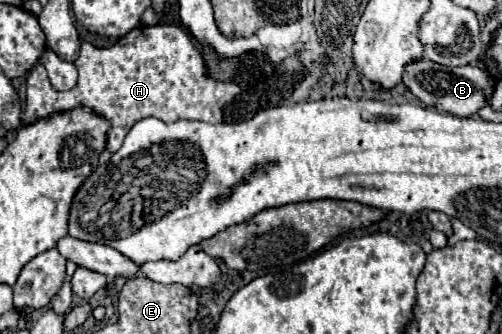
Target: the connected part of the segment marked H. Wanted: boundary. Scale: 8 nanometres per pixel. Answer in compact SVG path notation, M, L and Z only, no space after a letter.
M139 26L125 34L119 42L109 48L95 48L83 42L81 54L75 60L79 80L69 92L53 90L43 64L37 62L27 74L27 106L19 128L51 118L57 112L89 108L93 114L109 122L107 146L109 152L117 152L129 128L141 118L153 116L163 122L185 118L217 124L223 120L225 104L241 92L237 82L219 82L207 74L203 54L195 48L191 36L187 36L181 26Z

